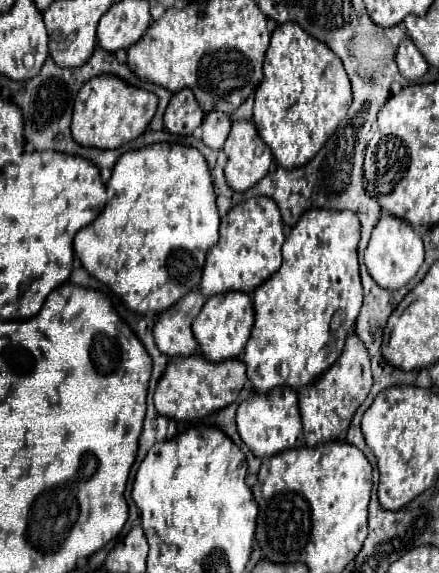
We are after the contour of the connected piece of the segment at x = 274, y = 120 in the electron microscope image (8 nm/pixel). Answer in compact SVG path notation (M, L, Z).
M295 22L279 24L263 62L263 82L255 92L253 122L283 168L307 164L337 130L351 106L351 86L341 60Z

